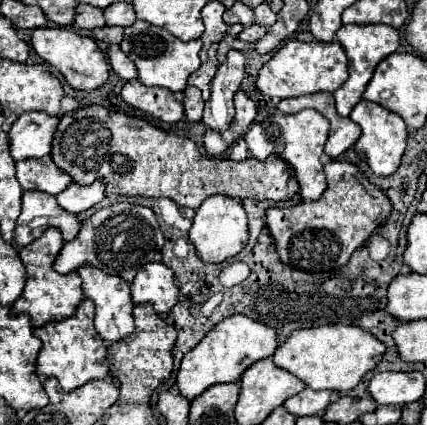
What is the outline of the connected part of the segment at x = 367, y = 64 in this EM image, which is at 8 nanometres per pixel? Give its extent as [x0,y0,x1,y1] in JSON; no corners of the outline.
[334,24,400,116]

